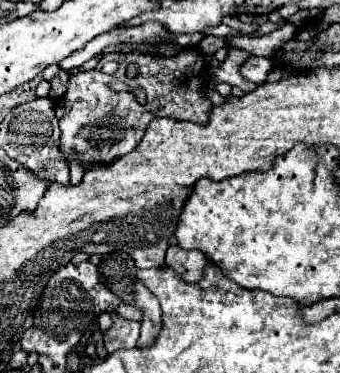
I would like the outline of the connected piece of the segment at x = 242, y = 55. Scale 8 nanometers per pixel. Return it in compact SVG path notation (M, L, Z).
M228 47L228 57L226 57L226 61L218 68L211 70L207 87L214 87L220 82L225 82L231 86L241 88L245 93L253 91L257 85L244 79L239 72L240 65L242 65L242 61L246 61L246 57L250 57L248 51Z

